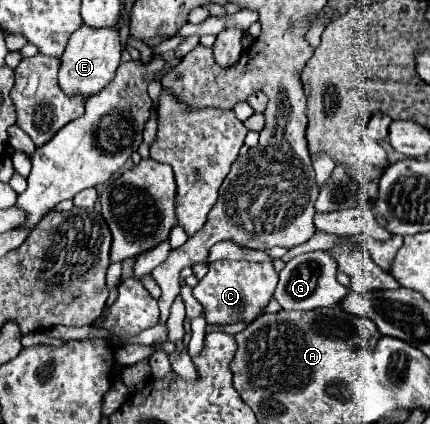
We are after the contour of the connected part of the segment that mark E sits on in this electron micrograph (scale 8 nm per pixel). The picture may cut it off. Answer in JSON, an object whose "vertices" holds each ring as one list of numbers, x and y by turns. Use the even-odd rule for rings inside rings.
{"vertices":[[82,26,72,34,72,38,66,44,64,56,60,58,60,70,58,70,58,84,60,90,68,96,92,96,100,92,114,76,116,68,120,66,120,36,118,28,90,28]]}

